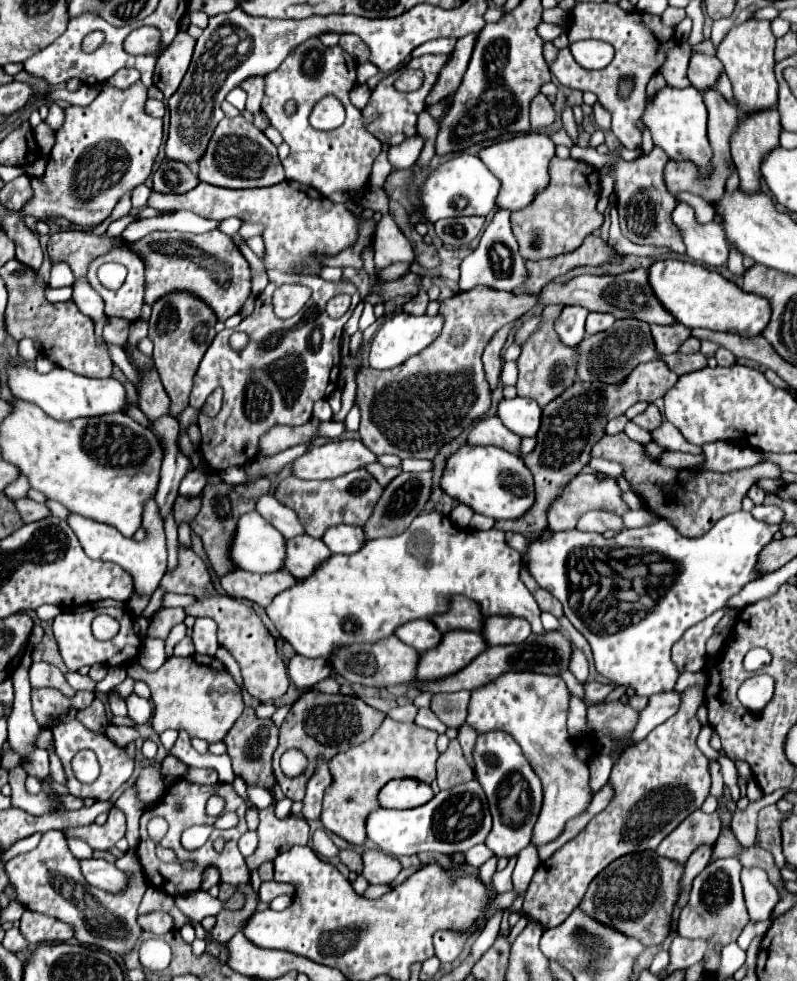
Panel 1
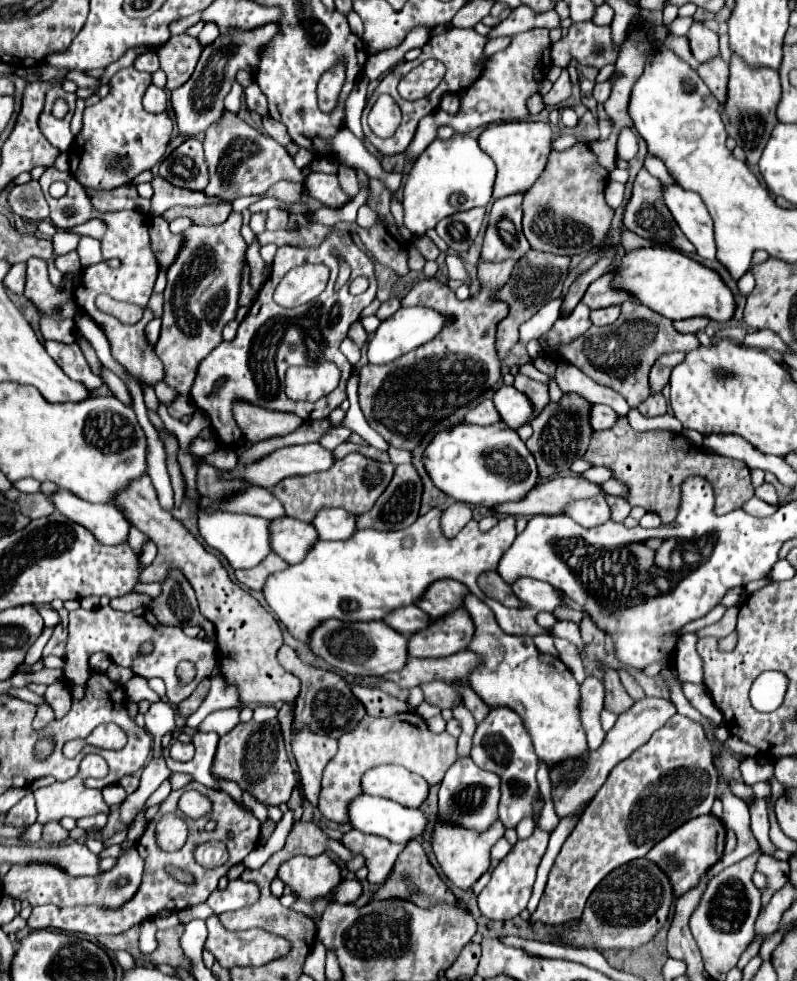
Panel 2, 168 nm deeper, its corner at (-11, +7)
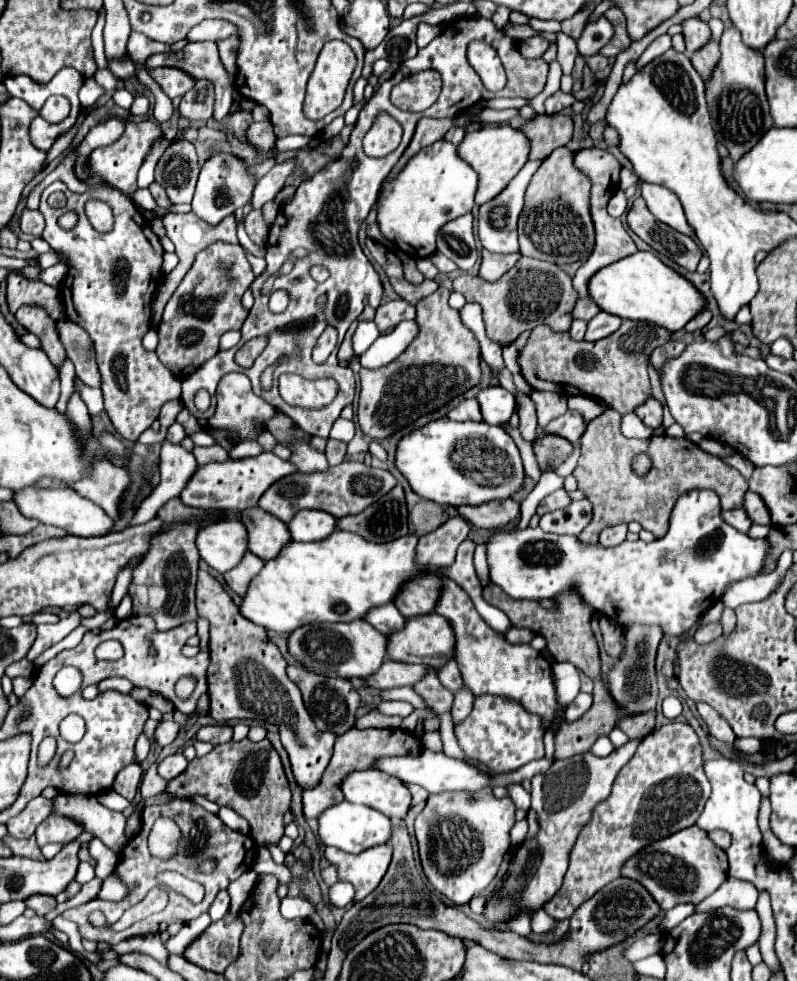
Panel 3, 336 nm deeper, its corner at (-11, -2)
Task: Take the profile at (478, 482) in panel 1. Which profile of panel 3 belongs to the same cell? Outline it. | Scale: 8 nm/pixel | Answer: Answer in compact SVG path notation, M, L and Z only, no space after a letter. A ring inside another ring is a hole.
M433 419L423 427L401 437L395 451L395 467L409 481L413 493L423 499L441 503L441 505L479 505L491 499L507 499L521 489L525 479L523 463L515 441L505 433L503 427L489 425L483 421L451 421L451 419Z

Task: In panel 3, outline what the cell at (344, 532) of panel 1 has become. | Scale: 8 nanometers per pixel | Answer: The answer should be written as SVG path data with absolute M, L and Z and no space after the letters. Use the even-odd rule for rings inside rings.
M297 511L293 519L287 523L287 529L291 533L293 541L315 541L325 539L335 529L337 519L333 515L327 515L325 511Z

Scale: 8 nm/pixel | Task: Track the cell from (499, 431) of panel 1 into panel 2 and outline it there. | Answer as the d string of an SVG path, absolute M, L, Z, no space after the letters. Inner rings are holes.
M481 400L473 410L467 412L465 422L477 424L477 426L493 426L493 424L501 422L501 416L491 400Z

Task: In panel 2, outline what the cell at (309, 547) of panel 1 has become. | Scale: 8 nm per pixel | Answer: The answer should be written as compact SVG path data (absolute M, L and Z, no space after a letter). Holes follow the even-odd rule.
M295 518L273 520L271 542L275 554L279 554L289 564L299 564L319 540L319 534L313 524L299 522Z

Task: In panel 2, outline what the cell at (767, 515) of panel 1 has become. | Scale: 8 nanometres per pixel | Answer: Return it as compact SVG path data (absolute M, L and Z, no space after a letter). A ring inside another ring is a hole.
M753 496L749 502L743 504L743 510L749 512L751 516L771 516L771 514L777 512L777 508L779 506L771 506L767 502L761 502L757 496Z

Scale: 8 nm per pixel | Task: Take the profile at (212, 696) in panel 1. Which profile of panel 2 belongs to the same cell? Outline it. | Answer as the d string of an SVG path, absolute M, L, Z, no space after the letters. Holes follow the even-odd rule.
M227 708L227 710L215 710L211 712L199 726L201 732L217 732L219 736L229 734L239 724L239 708Z

